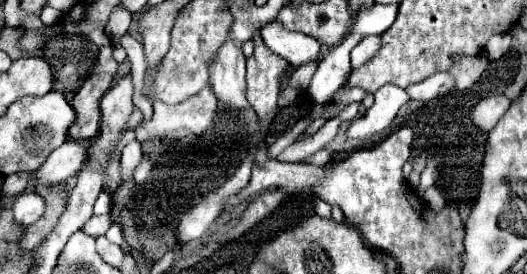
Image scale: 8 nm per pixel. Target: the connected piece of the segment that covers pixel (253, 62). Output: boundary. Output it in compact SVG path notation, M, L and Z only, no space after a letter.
M260 31L254 33L254 55L248 59L246 71L246 97L248 103L256 109L260 121L270 121L274 117L274 110L280 92L280 75L288 69L288 61L272 53L262 37Z

